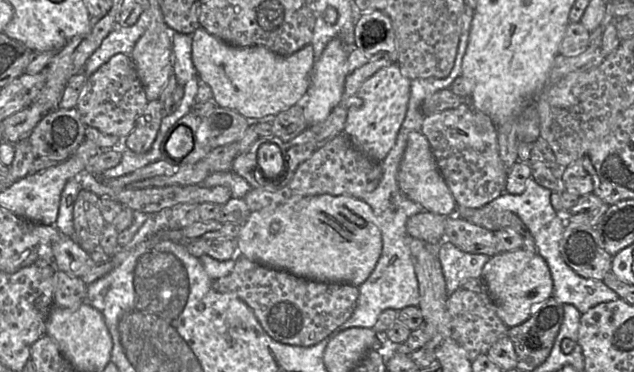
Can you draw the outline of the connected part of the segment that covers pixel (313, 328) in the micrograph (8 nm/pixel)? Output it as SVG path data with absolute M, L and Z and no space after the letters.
M241 255L235 256L235 265L230 274L212 280L211 285L216 292L234 293L245 302L272 339L304 347L319 343L345 323L352 315L359 296L359 289L355 285L301 278Z

